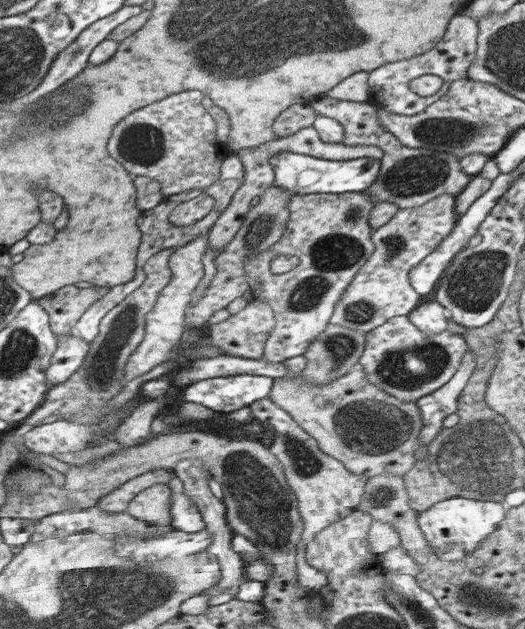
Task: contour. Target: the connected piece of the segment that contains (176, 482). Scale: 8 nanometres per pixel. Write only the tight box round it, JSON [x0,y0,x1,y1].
[167,478,205,534]

